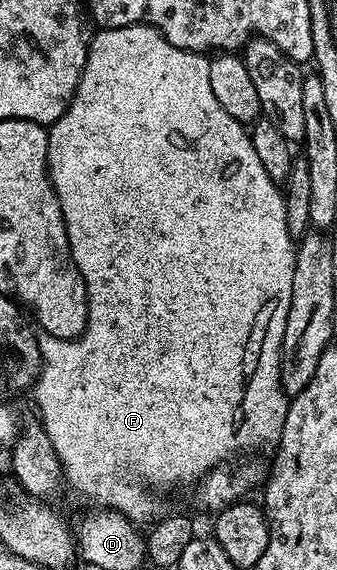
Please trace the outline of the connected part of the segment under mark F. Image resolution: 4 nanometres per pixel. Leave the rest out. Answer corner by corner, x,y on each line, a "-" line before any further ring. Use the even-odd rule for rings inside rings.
128,24
128,25
127,25
127,26
123,26
123,27
122,27
122,28
102,28
102,29
100,29
100,30
97,30
97,31
94,31
94,32
93,32
93,33
92,33
92,36
91,36
91,39
90,39
90,42
89,42
89,53
88,53
88,54
87,54
87,62
86,62
86,63
85,63
85,65
84,65
84,66
83,66
83,74
82,74
82,75
81,75
81,77
80,77
80,78
79,78
79,86
78,86
78,87
77,87
77,89
76,89
76,90
75,90
75,94
74,94
74,95
73,95
73,97
72,97
72,98
71,98
71,102
70,102
70,103
69,103
69,108
68,108
68,109
67,109
67,111
66,111
66,112
64,112
64,114
63,114
63,115
62,115
62,116
61,116
61,117
59,117
59,118
58,118
58,120
56,120
56,121
55,121
55,122
54,122
54,123
53,123
53,124
52,124
52,126
51,126
51,127
50,127
50,128
49,128
49,129
48,129
48,134
49,134
49,149
48,149
48,150
47,150
47,160
48,160
48,162
49,162
49,181
50,181
50,182
51,182
51,183
52,183
52,184
53,184
53,189
54,189
54,190
55,190
55,194
56,194
56,195
57,195
57,197
58,197
58,198
59,198
59,206
60,206
60,207
61,207
61,209
62,209
62,210
63,210
63,222
64,222
64,223
65,223
65,229
66,229
66,230
67,230
67,238
68,238
68,239
69,239
69,249
70,249
70,250
71,250
71,254
72,254
72,255
73,255
73,261
74,261
74,262
75,262
75,266
76,266
76,267
77,267
77,269
78,269
78,270
79,270
79,274
80,274
80,275
81,275
81,277
82,277
82,278
83,278
83,282
84,282
84,283
85,283
85,289
86,289
86,290
87,290
87,326
86,326
86,327
85,327
85,329
84,329
84,330
83,330
83,334
82,334
82,335
81,335
81,336
80,336
80,338
79,338
79,339
77,339
77,340
60,340
60,339
59,339
59,338
55,338
55,337
54,337
54,336
47,336
47,335
42,335
42,336
41,336
41,337
40,337
40,339
38,339
38,342
37,342
37,345
38,345
38,346
39,346
39,350
40,350
40,351
41,351
41,371
40,371
40,372
38,372
38,374
37,374
37,379
36,379
36,381
35,381
35,383
34,383
34,384
33,384
33,385
32,385
32,388
31,388
31,393
32,393
32,392
33,392
33,396
34,396
34,398
35,398
35,399
37,399
37,405
35,405
35,408
36,408
36,411
37,411
37,412
38,412
38,413
39,413
39,415
40,415
40,417
41,417
41,424
42,424
42,426
44,426
44,427
45,427
45,429
46,429
46,430
47,430
47,434
48,434
48,435
49,435
49,437
50,437
50,438
51,438
51,446
55,446
55,454
56,454
56,455
57,455
57,458
58,458
58,460
59,460
59,462
60,462
60,463
61,463
61,471
62,471
62,473
63,473
63,480
64,480
64,483
65,483
65,484
66,484
66,485
68,485
68,487
69,487
69,484
70,484
70,486
71,486
71,487
73,487
73,488
74,488
74,490
75,490
75,491
77,491
77,492
82,492
82,494
83,494
83,495
85,495
85,496
86,496
86,498
87,498
87,499
89,499
89,500
94,500
94,502
95,502
95,503
94,503
94,505
97,505
97,506
104,506
104,507
107,507
107,508
112,508
112,509
113,509
113,511
115,511
115,512
122,512
122,513
123,513
123,515
125,515
125,516
126,516
126,518
127,518
127,519
128,519
128,520
132,520
132,521
134,521
134,522
142,522
142,521
141,521
141,520
149,520
149,519
150,519
150,520
149,520
149,521
152,521
152,520
153,520
153,519
154,519
154,516
153,516
153,511
155,511
155,510
156,510
156,508
157,508
157,504
156,504
156,502
155,502
155,501
153,501
153,496
152,496
152,494
151,494
151,493
149,493
149,492
145,492
145,488
177,488
177,487
179,487
179,486
180,486
180,484
190,484
190,486
193,486
193,485
196,485
196,484
197,484
197,483
198,483
198,481
200,481
200,479
201,479
201,477
203,477
203,476
208,476
208,474
209,474
209,471
211,471
211,469
213,469
213,468
215,468
215,467
218,467
218,466
221,466
221,465
224,465
224,464
225,464
225,463
226,463
226,462
229,462
229,461
232,461
232,460
233,460
233,459
234,459
234,458
237,458
237,457
233,457
233,458
232,458
232,456
237,456
237,455
239,455
239,454
240,454
240,452
245,452
245,451
247,451
247,450
248,450
248,448
257,448
257,447
259,447
259,446
260,446
260,444
265,444
265,443
267,443
267,442
268,442
268,440
270,440
270,442
273,442
273,441
276,441
276,440
277,440
277,439
278,439
278,437
280,437
280,434
281,434
281,431
282,431
282,430
283,430
283,422
284,422
284,421
285,421
285,419
286,419
286,418
287,418
287,410
288,410
288,409
289,409
289,402
290,402
290,397
288,397
288,396
286,396
286,395
285,395
285,392
284,392
284,390
282,390
282,388
281,388
281,343
282,343
282,342
283,342
283,334
284,334
284,333
285,333
285,327
286,327
286,326
287,326
287,310
288,310
288,309
289,309
289,307
290,307
290,306
291,306
291,282
292,282
292,281
293,281
293,275
294,275
294,274
295,274
295,258
296,258
296,257
297,257
297,250
296,250
296,247
295,247
295,237
294,237
294,236
292,236
292,235
291,235
291,234
290,234
290,233
289,233
289,231
288,231
288,230
287,230
287,210
286,210
286,209
285,209
285,197
284,197
284,195
283,195
283,192
282,192
282,189
281,189
281,188
280,188
280,187
279,187
279,184
278,184
278,181
276,181
276,180
272,180
272,179
271,179
271,177
270,177
270,176
269,176
269,175
268,175
268,174
267,174
267,170
263,170
263,166
262,166
262,165
261,165
261,163
260,163
260,162
259,162
259,157
257,157
257,156
256,156
256,154
255,154
255,146
251,146
251,138
250,138
250,137
249,137
249,133
248,133
248,131
247,131
247,128
246,128
246,125
243,125
243,124
240,124
240,123
239,123
239,122
235,122
235,118
231,118
231,114
227,114
227,110
223,110
223,106
219,106
219,102
218,102
218,101
217,101
217,99
215,99
215,93
213,93
213,92
212,92
212,91
211,91
211,70
210,70
210,69
209,69
209,62
210,62
210,57
209,57
209,56
208,56
208,55
205,55
205,54
202,54
202,53
200,53
200,52
188,52
188,51
187,51
187,50
183,50
183,49
182,49
182,48
180,48
180,47
179,47
179,46
171,46
171,42
167,42
167,38
166,38
166,37
165,37
165,35
164,35
164,34
163,34
163,33
161,33
161,31
159,31
159,29
158,29
158,28
155,28
155,27
153,27
153,25
151,25
151,24

